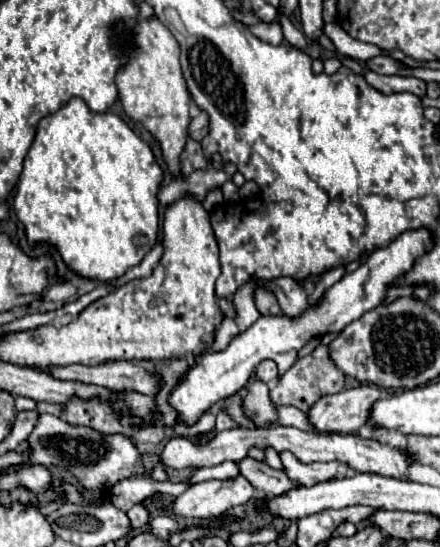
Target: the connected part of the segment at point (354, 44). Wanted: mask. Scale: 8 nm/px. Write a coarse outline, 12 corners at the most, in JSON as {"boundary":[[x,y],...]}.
{"boundary":[[337,22],[325,24],[325,34],[337,52],[365,62],[381,50],[359,42]]}

